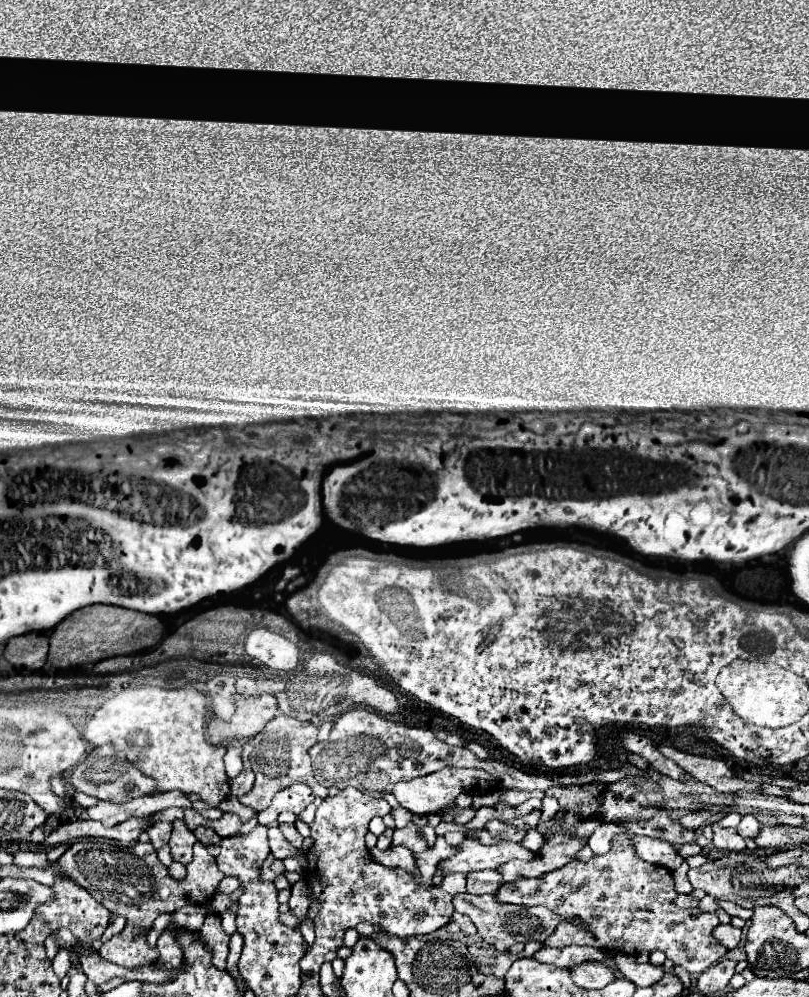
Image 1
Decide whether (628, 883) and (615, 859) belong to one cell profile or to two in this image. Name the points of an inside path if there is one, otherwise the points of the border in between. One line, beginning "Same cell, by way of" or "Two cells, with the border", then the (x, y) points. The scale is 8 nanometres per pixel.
Same cell, by way of (618, 873)

